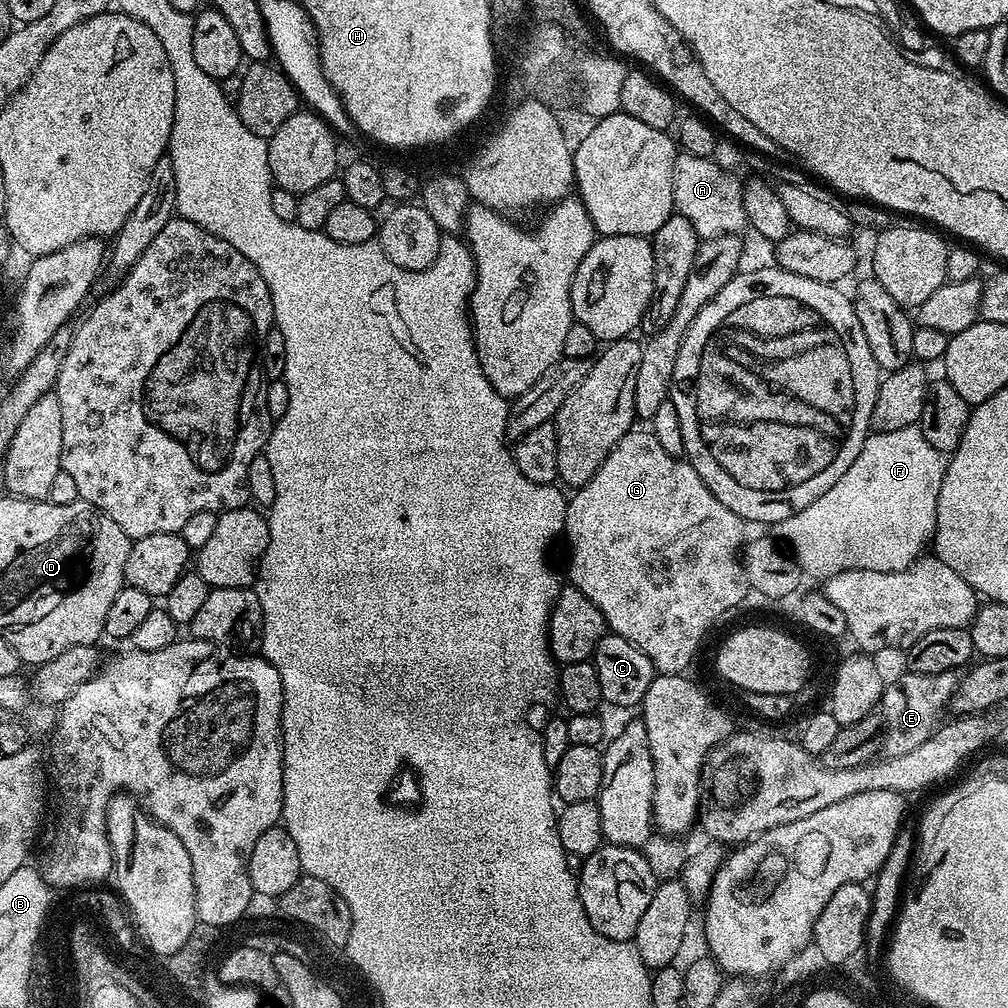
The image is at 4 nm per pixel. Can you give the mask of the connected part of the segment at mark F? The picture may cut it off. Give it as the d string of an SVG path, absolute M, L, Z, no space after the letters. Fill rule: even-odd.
M919 427L870 434L850 470L846 470L846 474L842 474L826 494L822 494L822 498L814 498L810 506L798 510L778 525L779 539L790 549L801 573L805 577L813 576L817 582L842 574L842 570L906 570L925 555L924 547L933 543L938 490L942 490L942 478L947 469L948 456L934 450Z

